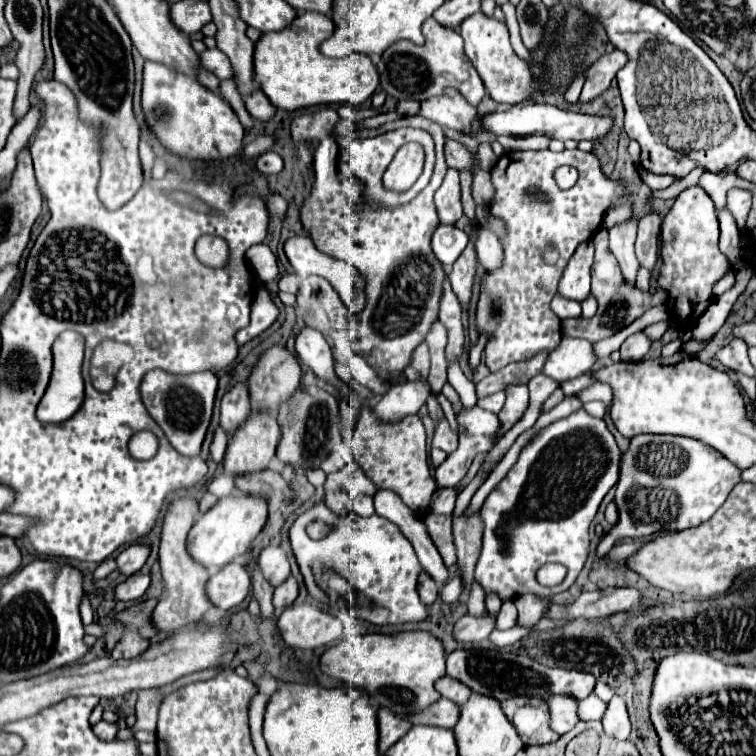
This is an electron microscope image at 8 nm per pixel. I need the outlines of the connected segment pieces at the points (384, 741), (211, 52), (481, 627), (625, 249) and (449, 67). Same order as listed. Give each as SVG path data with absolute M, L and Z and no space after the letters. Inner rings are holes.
M380 711L378 713L378 731L380 731L380 741L378 741L378 751L384 755L396 741L400 741L410 729L410 723L394 713Z
M218 47L216 49L206 49L200 53L200 63L212 71L218 79L234 79L234 69L232 63L228 61L226 53L222 53Z
M466 613L454 625L454 637L460 641L482 641L486 639L496 627L496 617L486 613L484 617L474 617Z
M626 221L610 229L610 251L618 259L622 277L628 285L636 283L636 275L640 269L634 255L634 241L636 241L636 221Z
M434 17L424 21L422 31L426 37L424 45L414 45L412 41L402 39L402 41L392 43L384 51L384 55L378 63L380 87L398 101L402 101L402 99L426 101L430 97L444 95L446 89L452 87L468 103L478 105L480 99L484 97L486 89L484 89L484 83L480 81L480 75L476 73L476 69L472 69L472 63L468 61L468 57L464 57L460 33L456 29L442 27Z

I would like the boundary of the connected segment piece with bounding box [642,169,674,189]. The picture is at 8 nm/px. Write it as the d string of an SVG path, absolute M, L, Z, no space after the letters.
M642 169L642 179L644 179L644 183L646 183L650 189L666 189L668 185L672 185L672 183L674 183L674 179L672 179L672 177L652 175L652 173L648 173L648 171L644 171L644 169Z

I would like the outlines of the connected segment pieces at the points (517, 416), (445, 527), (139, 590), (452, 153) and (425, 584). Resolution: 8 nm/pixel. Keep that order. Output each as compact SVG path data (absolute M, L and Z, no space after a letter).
M526 385L506 387L506 401L498 414L500 421L504 421L502 427L512 427L516 421L520 421L526 407L528 407L528 387Z
M426 513L424 515L424 523L426 523L428 533L430 533L434 545L438 547L442 559L446 561L446 565L450 567L452 563L456 563L456 551L454 551L454 543L452 543L452 519L450 519L450 515Z
M134 573L124 583L120 583L116 587L116 599L120 599L120 601L136 601L146 593L148 585L150 585L150 575Z
M453 142L448 147L447 144L447 156L446 163L448 167L454 167L454 169L472 169L472 155L466 151L464 145L460 145L459 142Z
M424 571L418 575L418 595L420 595L420 601L422 601L424 605L434 603L436 595L438 595L438 585L436 585L436 581L432 581L432 577L428 577Z

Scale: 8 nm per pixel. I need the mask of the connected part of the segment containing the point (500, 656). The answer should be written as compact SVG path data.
M454 649L448 655L446 661L446 673L464 685L468 685L476 693L492 695L498 701L508 699L510 695L530 695L530 697L540 697L546 691L552 693L566 693L574 695L576 699L584 699L594 691L596 677L590 673L582 673L576 669L552 669L544 667L530 657L516 655L512 651L502 651L502 649Z

